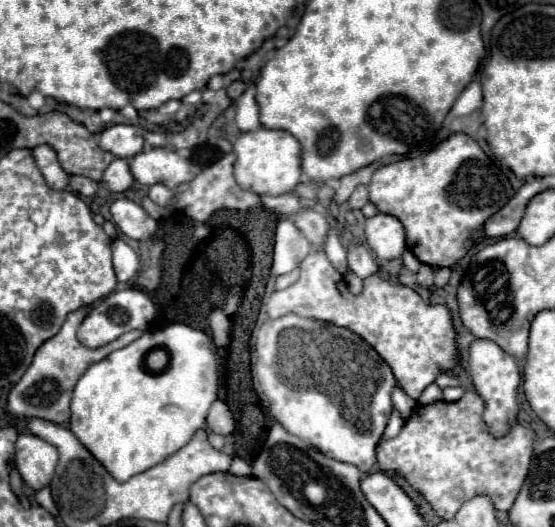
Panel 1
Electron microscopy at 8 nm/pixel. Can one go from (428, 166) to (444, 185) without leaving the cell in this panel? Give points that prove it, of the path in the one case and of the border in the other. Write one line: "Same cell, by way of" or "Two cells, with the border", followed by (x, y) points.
Same cell, by way of (443, 164)

